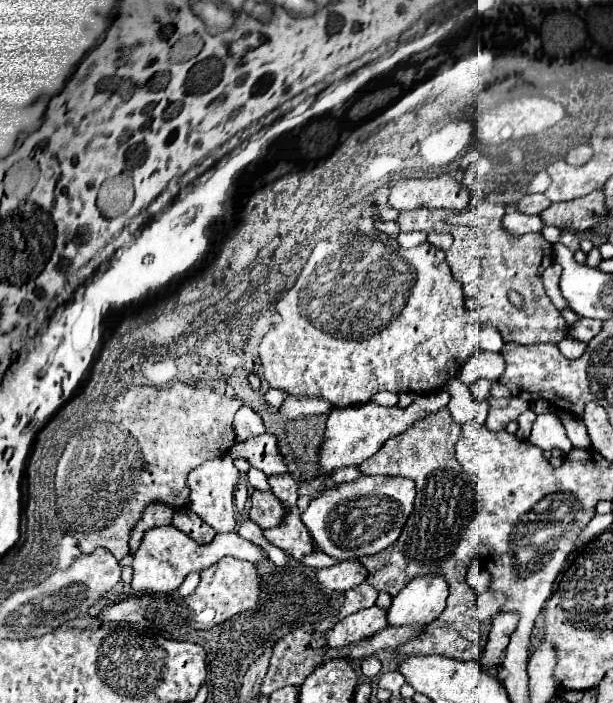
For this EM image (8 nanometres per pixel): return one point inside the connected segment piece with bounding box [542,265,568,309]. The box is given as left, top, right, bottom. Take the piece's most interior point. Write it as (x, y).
(551, 276)

